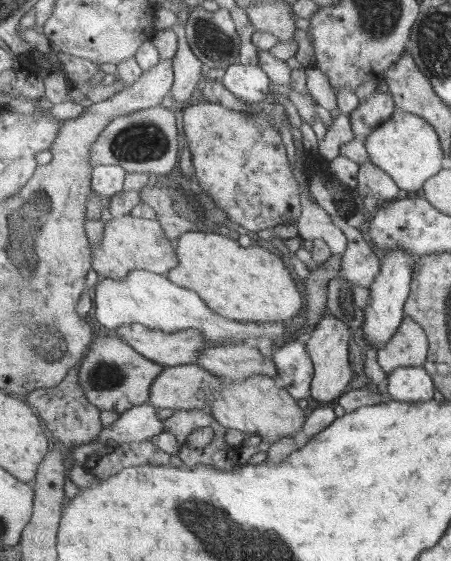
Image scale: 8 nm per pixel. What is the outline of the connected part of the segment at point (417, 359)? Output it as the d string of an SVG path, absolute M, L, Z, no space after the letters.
M405 317L401 328L387 346L378 351L378 362L390 376L391 372L400 367L423 366L431 350L427 332L412 317Z

